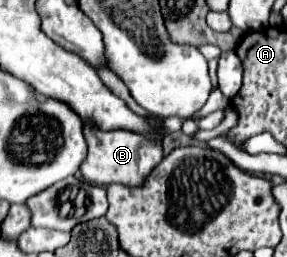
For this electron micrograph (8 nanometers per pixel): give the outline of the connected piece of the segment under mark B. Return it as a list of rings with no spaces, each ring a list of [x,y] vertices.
[[[84,125],[84,137],[88,143],[88,157],[84,159],[80,173],[84,183],[108,187],[112,183],[120,183],[124,187],[140,187],[148,179],[150,171],[164,159],[162,147],[158,143],[148,143],[142,135],[130,131],[96,131],[96,127]]]

